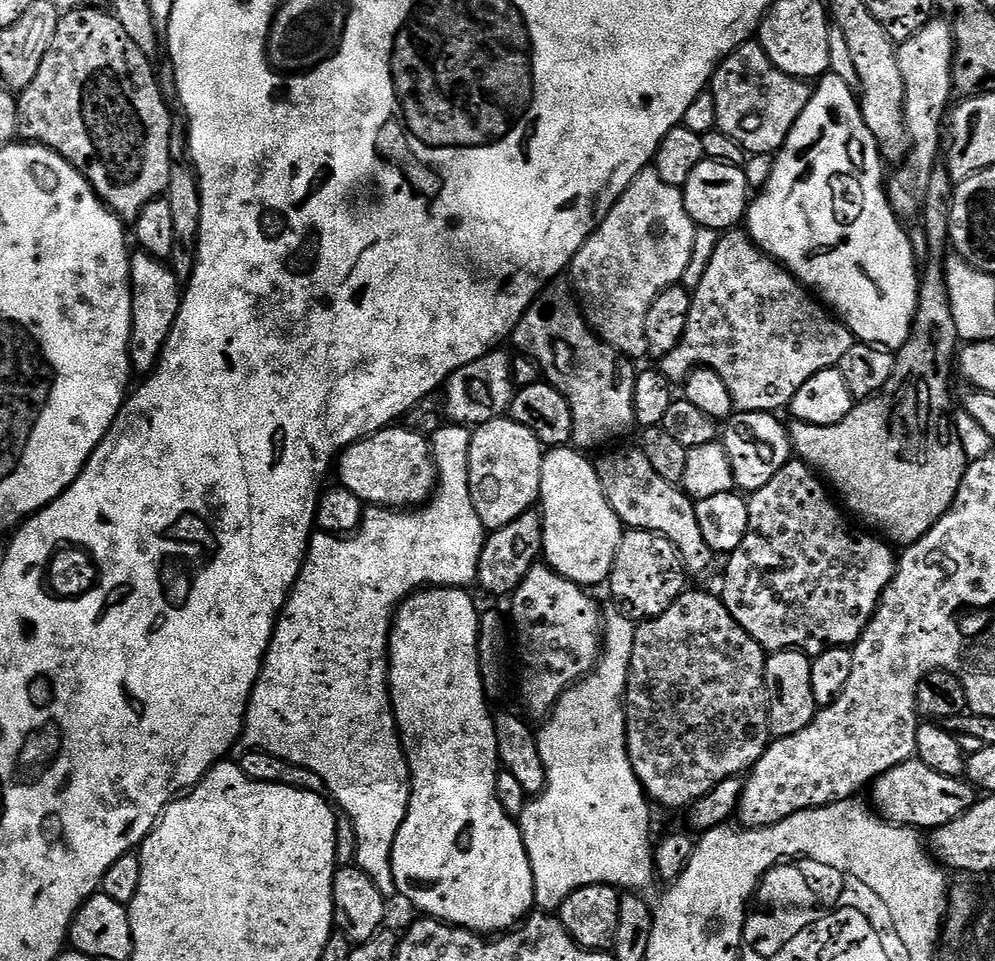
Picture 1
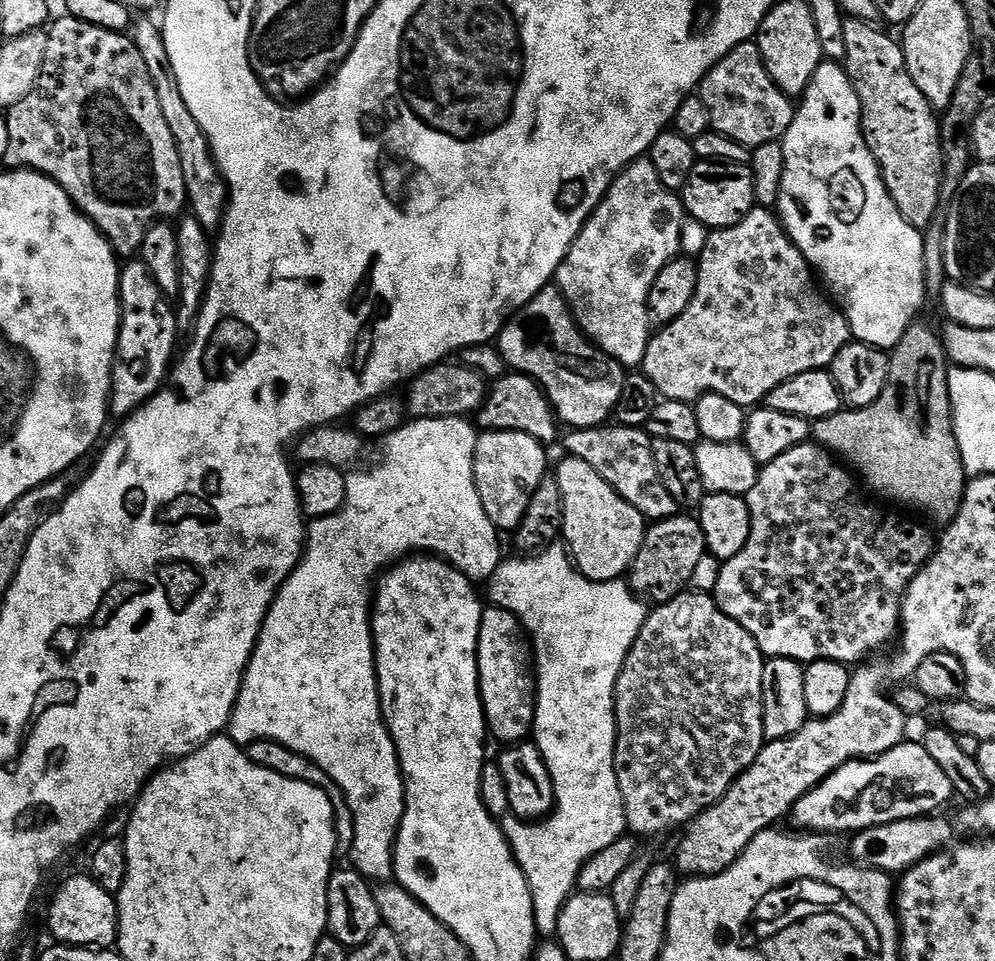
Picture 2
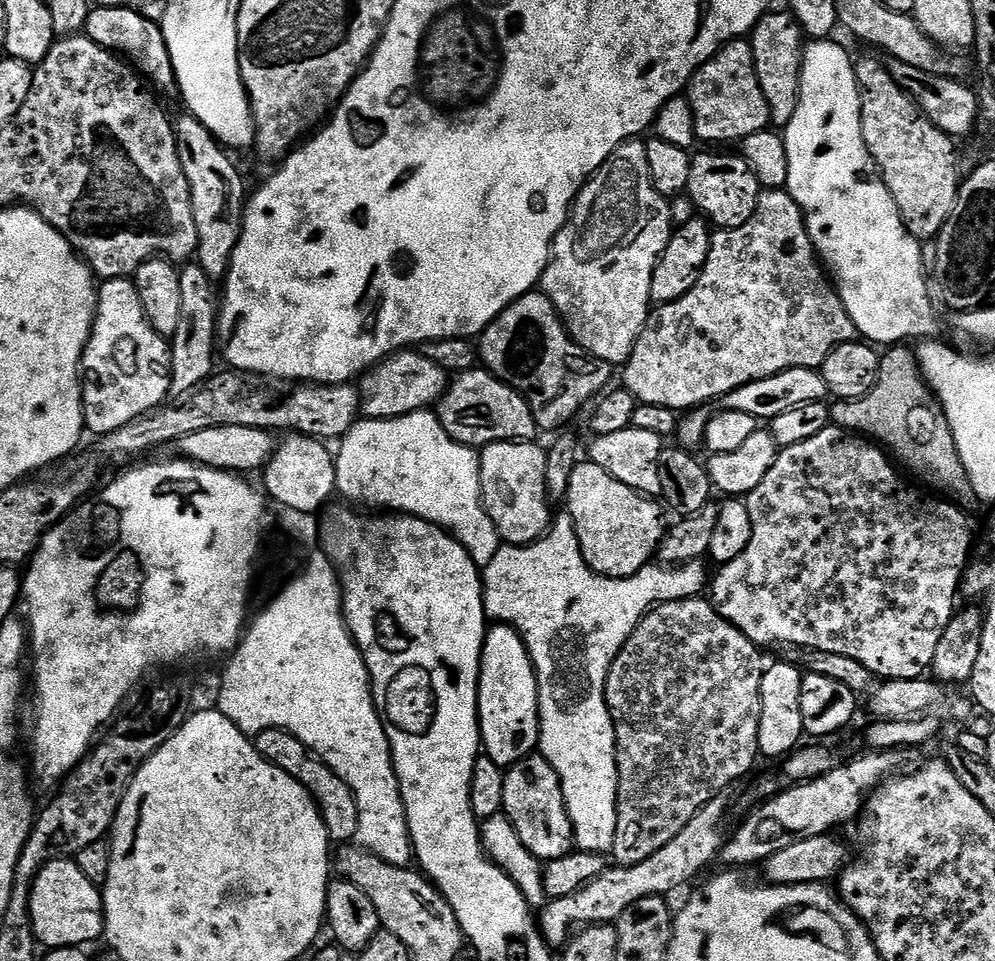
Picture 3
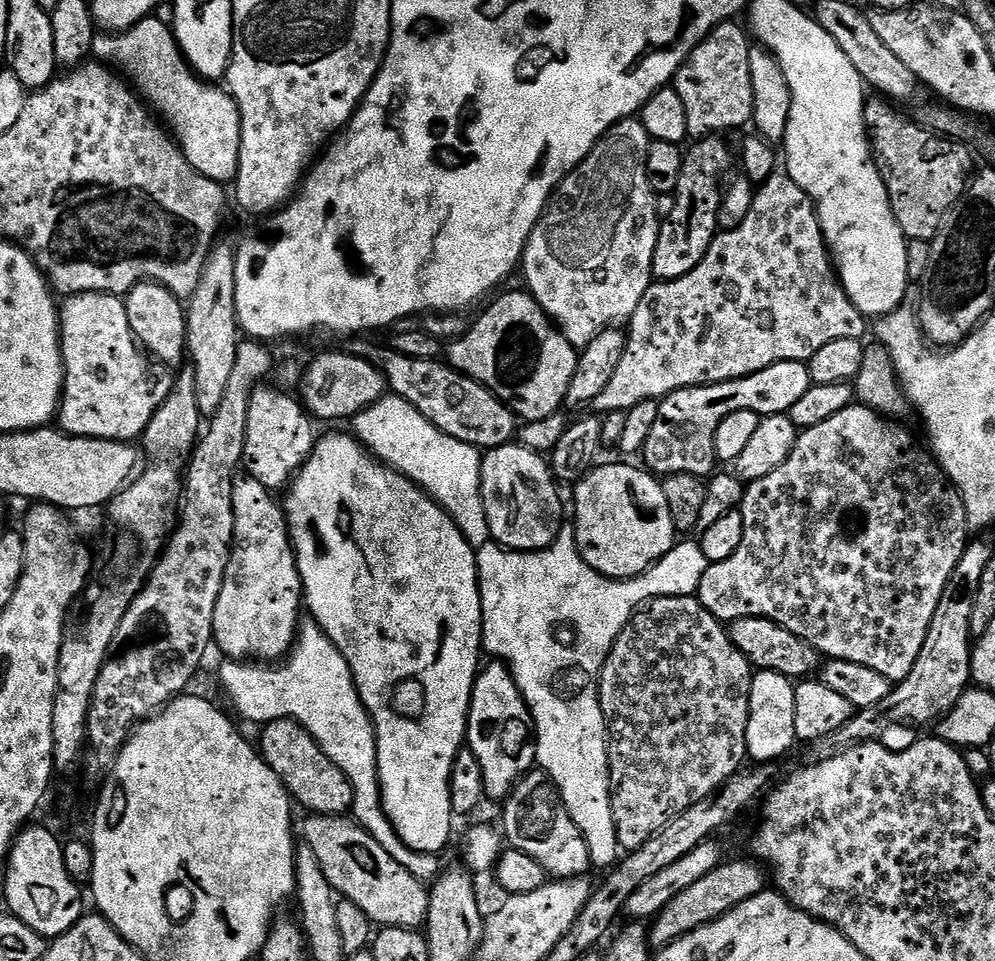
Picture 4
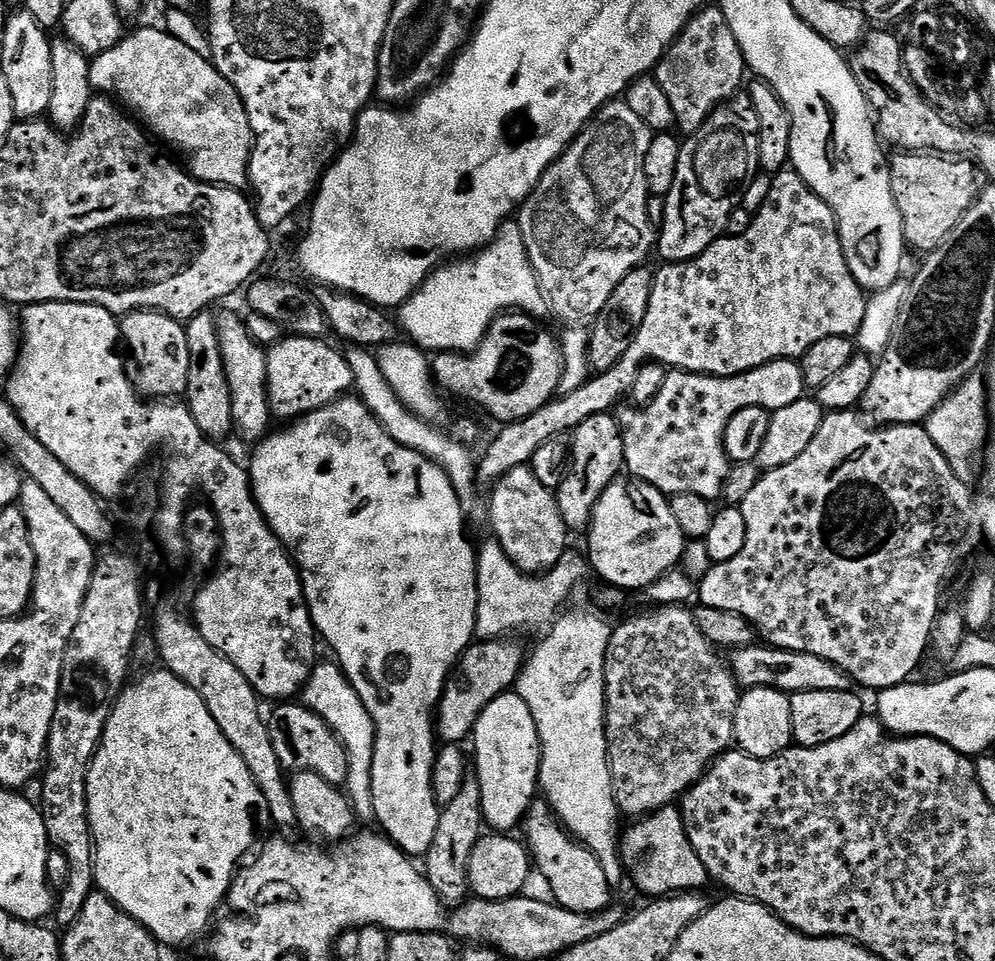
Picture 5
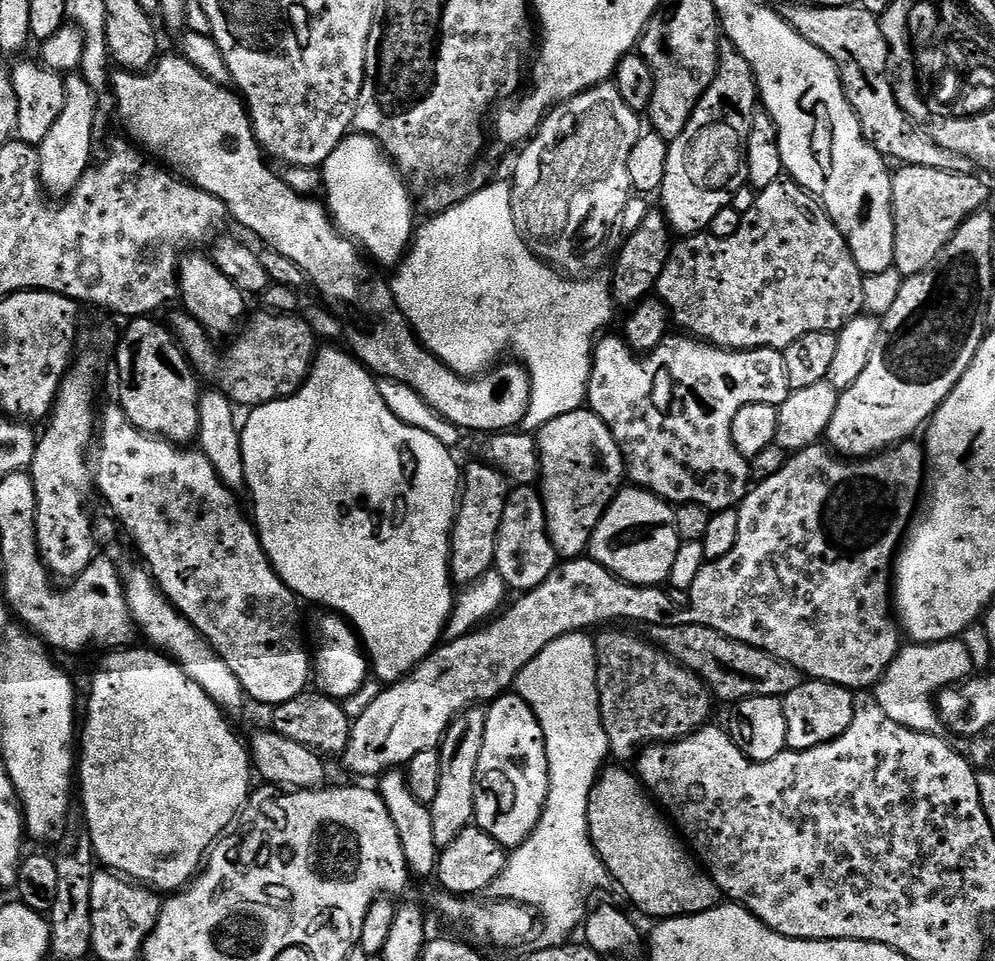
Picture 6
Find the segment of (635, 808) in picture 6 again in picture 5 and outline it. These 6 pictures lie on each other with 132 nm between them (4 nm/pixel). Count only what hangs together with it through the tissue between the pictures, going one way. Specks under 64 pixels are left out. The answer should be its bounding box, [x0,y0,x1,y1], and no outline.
[620,807,710,898]

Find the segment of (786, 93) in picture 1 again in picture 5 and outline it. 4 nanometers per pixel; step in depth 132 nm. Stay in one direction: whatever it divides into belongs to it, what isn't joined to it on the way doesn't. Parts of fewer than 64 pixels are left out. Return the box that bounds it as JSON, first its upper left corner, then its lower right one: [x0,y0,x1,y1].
[654,6,746,134]

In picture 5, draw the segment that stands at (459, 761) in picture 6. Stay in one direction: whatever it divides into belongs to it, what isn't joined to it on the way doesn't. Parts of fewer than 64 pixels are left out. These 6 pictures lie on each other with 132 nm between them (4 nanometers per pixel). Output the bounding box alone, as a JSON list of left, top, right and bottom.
[426,774,486,906]

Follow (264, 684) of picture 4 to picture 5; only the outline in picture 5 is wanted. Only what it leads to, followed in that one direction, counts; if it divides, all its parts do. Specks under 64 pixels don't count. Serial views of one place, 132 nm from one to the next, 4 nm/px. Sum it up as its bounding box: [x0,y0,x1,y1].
[302,662,376,821]

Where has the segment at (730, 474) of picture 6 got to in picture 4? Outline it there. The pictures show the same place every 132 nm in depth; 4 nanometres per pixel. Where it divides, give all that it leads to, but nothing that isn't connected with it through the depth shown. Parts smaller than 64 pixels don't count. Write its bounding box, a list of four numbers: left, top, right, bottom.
[642,360,813,478]

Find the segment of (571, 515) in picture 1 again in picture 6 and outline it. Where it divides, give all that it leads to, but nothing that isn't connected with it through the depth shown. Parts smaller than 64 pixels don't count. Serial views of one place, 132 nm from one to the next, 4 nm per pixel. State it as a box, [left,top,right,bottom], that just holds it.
[590,486,682,586]

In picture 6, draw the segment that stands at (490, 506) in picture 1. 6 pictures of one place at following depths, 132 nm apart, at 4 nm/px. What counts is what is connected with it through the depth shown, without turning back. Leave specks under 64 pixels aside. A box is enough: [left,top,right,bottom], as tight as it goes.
[494,487,558,594]

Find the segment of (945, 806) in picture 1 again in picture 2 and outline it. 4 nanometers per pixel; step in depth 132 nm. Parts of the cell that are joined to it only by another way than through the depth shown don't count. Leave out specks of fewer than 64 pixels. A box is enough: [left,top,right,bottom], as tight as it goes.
[790,742,954,834]

